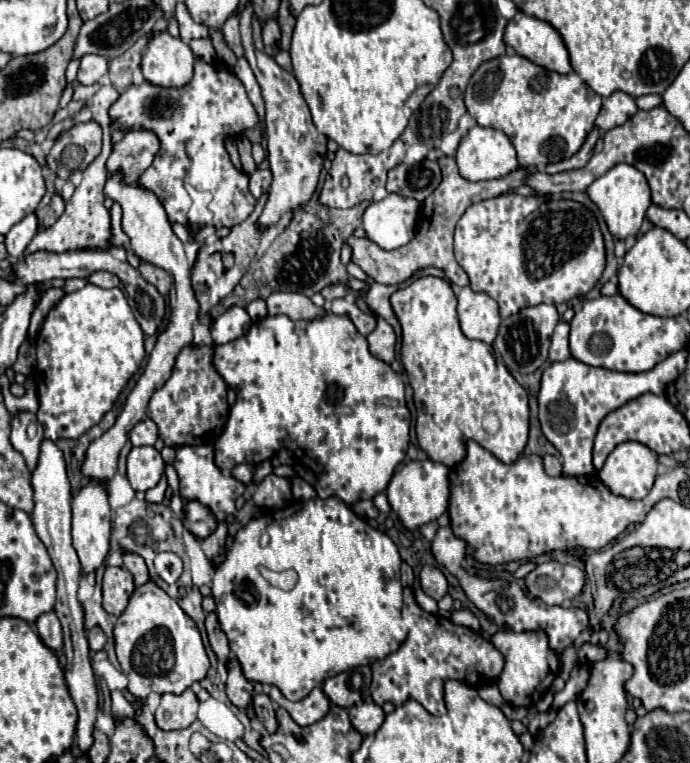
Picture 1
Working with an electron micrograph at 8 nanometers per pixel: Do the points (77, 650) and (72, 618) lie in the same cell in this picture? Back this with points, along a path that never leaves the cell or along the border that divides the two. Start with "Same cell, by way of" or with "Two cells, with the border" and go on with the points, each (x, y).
Same cell, by way of (75, 634)

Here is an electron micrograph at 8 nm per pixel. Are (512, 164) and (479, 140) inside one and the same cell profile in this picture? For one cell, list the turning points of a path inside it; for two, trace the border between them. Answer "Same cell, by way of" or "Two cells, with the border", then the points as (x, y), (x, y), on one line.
Same cell, by way of (494, 151)

